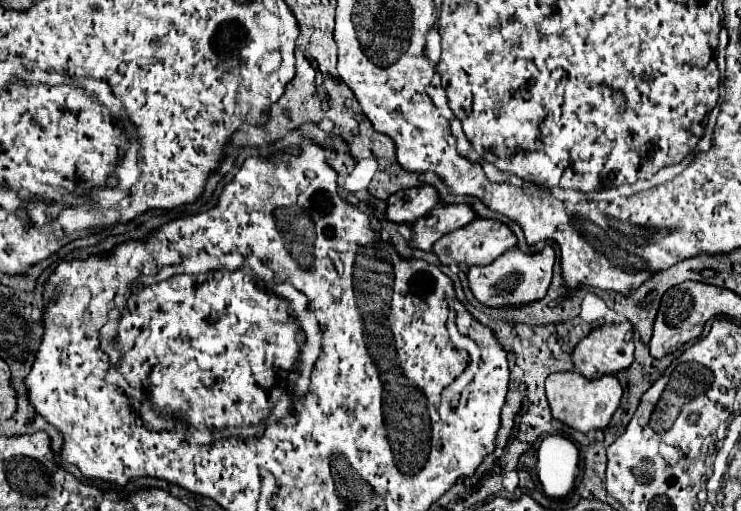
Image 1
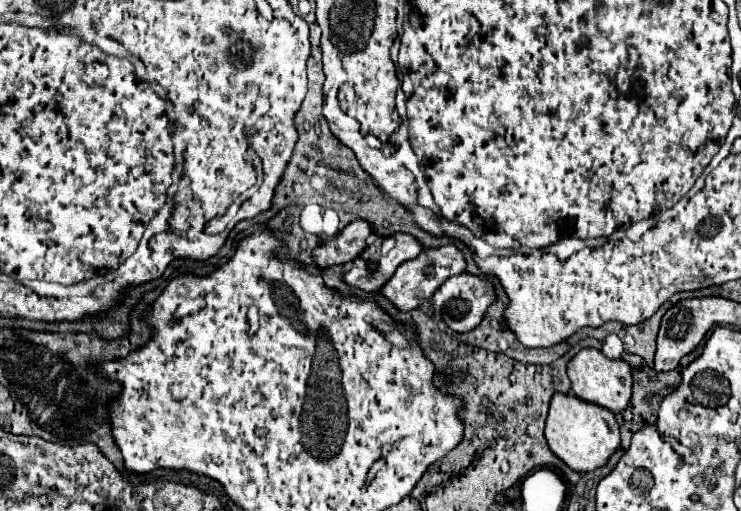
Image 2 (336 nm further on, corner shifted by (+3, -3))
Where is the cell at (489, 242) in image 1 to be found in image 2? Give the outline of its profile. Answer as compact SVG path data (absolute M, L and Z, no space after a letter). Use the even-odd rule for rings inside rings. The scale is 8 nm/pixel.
M452 244L440 246L440 248L432 248L432 250L422 250L418 258L408 260L408 262L404 262L404 264L398 266L396 274L380 288L380 294L382 294L384 298L388 298L400 312L414 310L414 308L418 308L424 300L428 300L444 280L448 280L448 278L454 276L454 274L462 274L464 268L466 268L464 256L462 256L462 252L460 252L456 246L452 246Z

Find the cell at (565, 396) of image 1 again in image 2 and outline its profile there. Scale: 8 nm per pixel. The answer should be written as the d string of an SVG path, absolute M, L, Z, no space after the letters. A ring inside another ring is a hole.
M554 394L544 430L548 448L574 472L592 472L602 468L620 448L620 428L614 414L602 406L578 400L576 396Z

